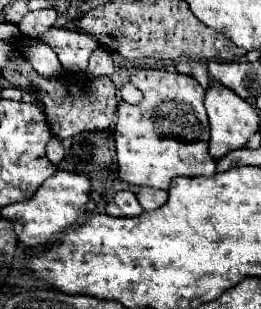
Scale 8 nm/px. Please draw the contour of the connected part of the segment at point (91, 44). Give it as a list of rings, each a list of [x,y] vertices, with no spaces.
[[[64,27],[48,29],[40,39],[56,51],[64,71],[76,71],[76,73],[86,71],[90,55],[100,47],[100,43],[94,39],[94,35],[70,31]]]

